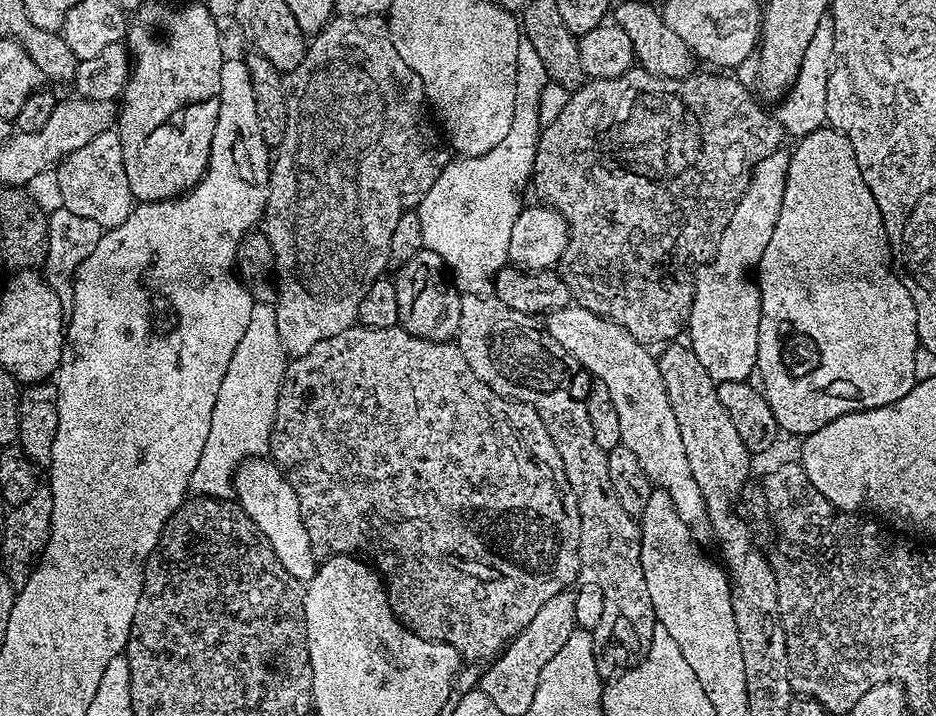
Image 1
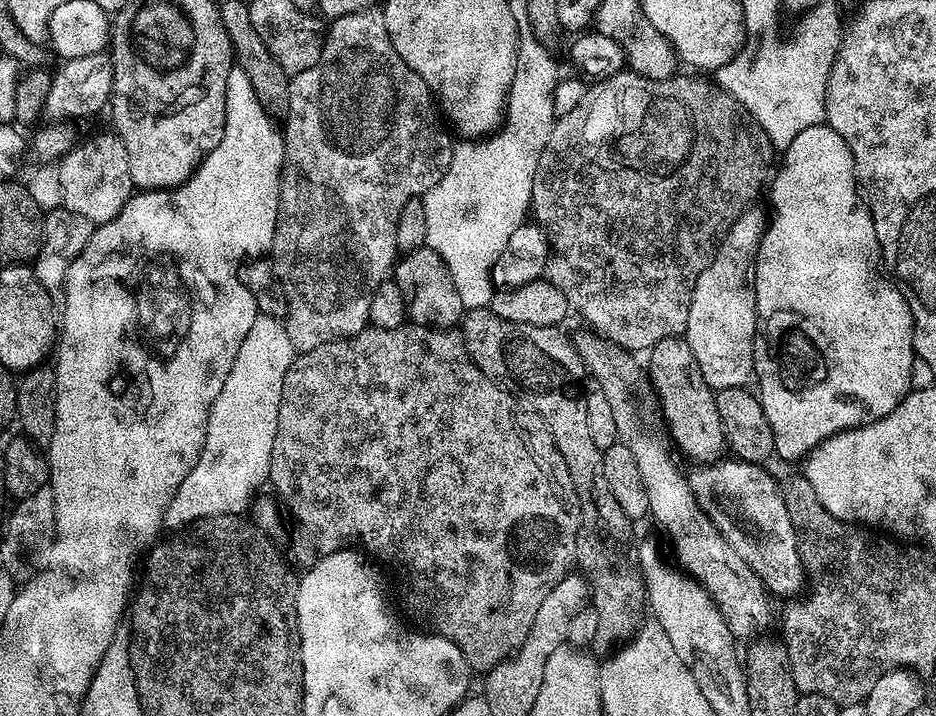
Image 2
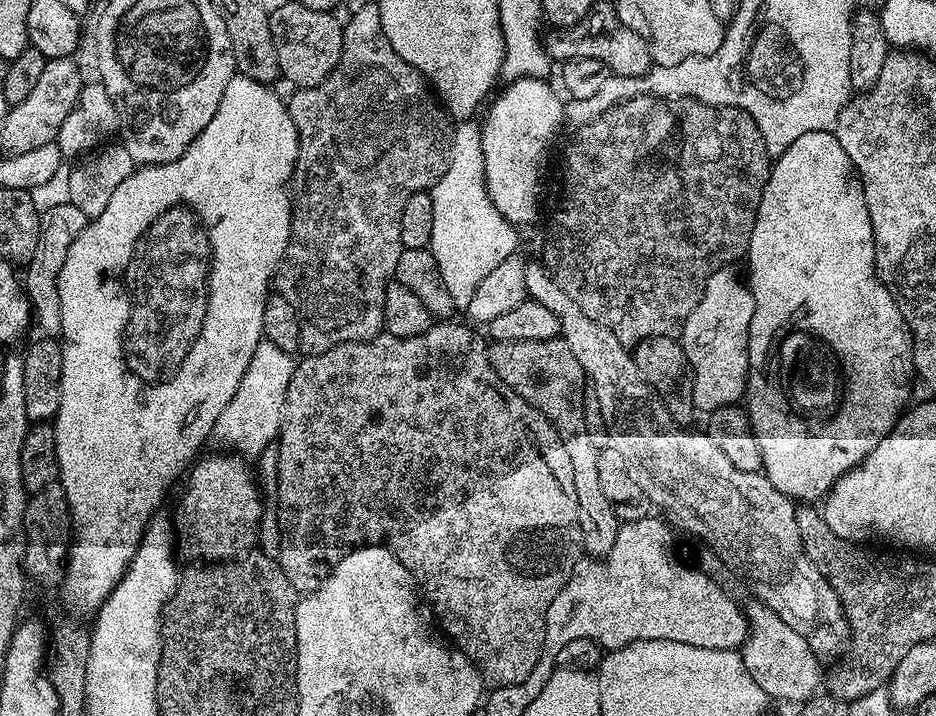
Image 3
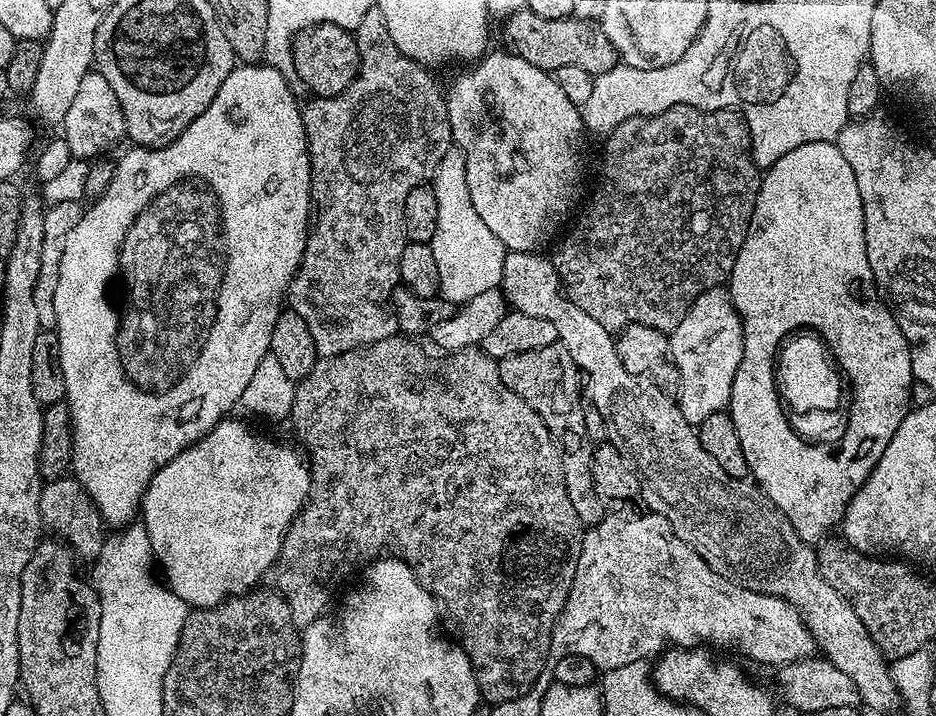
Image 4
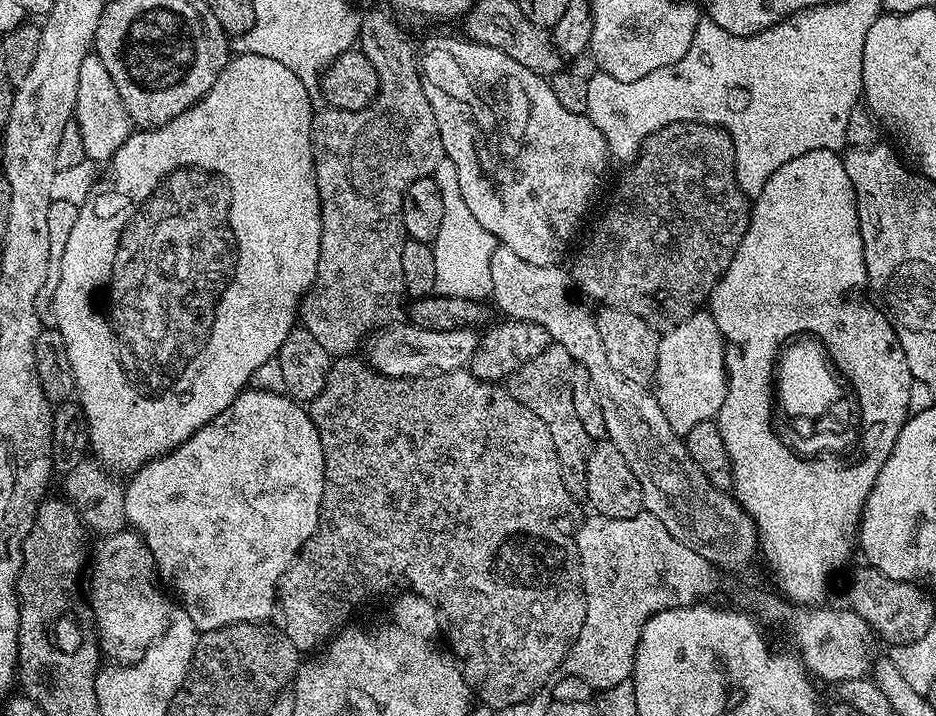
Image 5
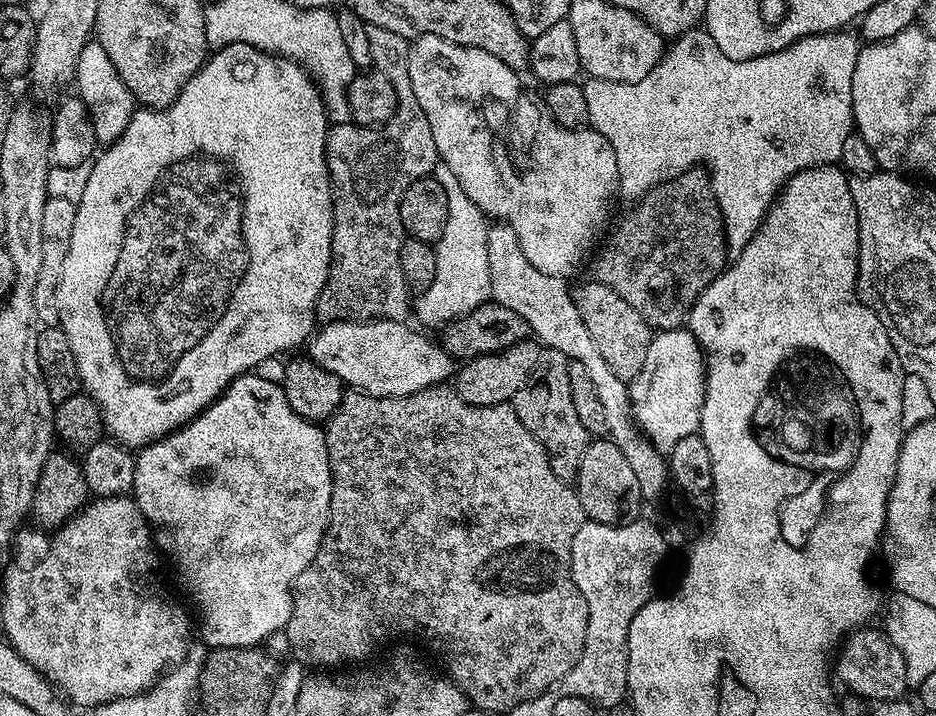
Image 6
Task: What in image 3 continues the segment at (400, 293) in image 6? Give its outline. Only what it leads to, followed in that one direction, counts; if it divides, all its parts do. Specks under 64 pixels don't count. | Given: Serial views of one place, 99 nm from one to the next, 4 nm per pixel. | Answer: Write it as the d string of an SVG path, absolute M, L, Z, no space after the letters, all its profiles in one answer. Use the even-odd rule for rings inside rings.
M371 2L361 9L353 11L343 21L344 37L342 38L342 54L338 66L318 86L313 88L296 88L293 96L287 97L288 113L298 130L298 158L296 169L292 171L290 181L290 195L292 197L292 233L290 242L286 246L280 265L276 268L274 288L277 293L283 295L300 318L300 347L299 351L304 356L322 354L339 344L345 344L351 340L373 340L381 335L384 327L384 303L386 302L386 286L393 283L398 258L403 254L405 246L402 242L402 210L410 194L418 194L432 189L442 178L446 166L450 162L452 153L453 125L450 117L444 111L439 99L434 95L424 75L410 62L406 62L390 46L390 38L382 30L382 22L378 14L378 6Z

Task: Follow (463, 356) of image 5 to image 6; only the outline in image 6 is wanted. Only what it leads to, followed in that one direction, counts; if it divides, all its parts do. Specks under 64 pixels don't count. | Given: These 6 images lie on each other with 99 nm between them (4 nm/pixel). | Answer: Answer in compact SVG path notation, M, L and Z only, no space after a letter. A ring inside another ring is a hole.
M339 320L324 324L307 341L306 356L337 376L341 384L357 388L368 398L409 396L449 381L455 375L455 359L439 343L432 344L408 326L399 320Z

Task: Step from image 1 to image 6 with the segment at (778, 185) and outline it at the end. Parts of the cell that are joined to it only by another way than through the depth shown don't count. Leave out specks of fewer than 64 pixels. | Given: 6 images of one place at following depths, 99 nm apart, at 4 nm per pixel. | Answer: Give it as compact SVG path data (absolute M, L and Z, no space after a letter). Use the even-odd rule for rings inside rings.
M687 327L660 330L653 335L650 350L646 350L646 362L642 370L638 370L638 374L628 384L628 397L632 403L632 418L636 427L652 441L655 448L670 450L680 439L699 433L705 371L704 353L700 350L700 343L692 337Z

